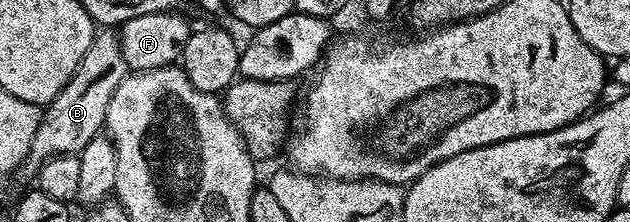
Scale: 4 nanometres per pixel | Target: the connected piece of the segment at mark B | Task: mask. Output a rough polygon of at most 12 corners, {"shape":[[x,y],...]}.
{"shape":[[95,32],[42,111],[24,169],[79,154],[128,76],[119,34]]}

